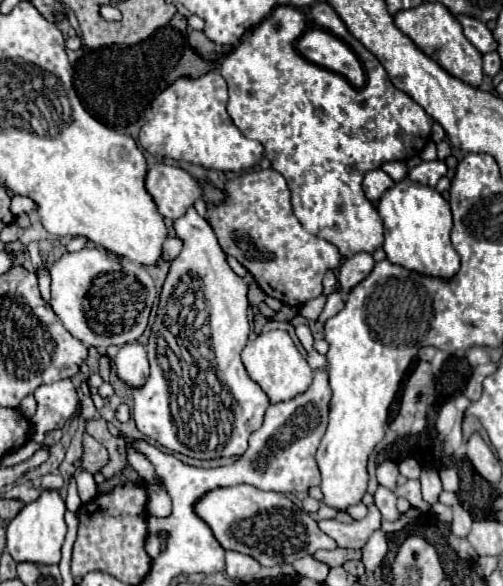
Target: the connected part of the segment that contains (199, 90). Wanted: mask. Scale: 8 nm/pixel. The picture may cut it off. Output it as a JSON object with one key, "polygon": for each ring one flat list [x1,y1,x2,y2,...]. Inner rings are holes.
{"polygon":[[210,71,202,77,180,77,154,97,150,109,154,117,140,129,140,145,156,155,174,161,188,161,204,169,242,173,256,167,264,157,264,147,258,141,246,139,226,113,228,85,224,77]]}

